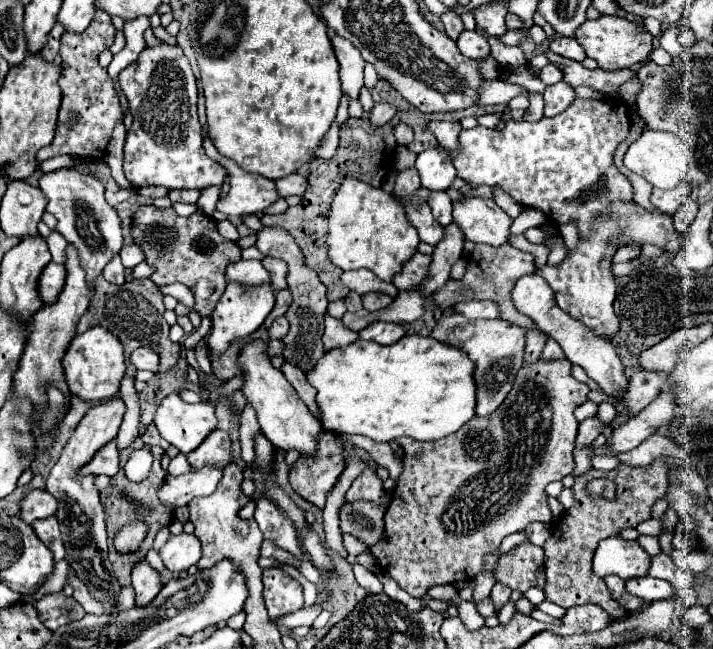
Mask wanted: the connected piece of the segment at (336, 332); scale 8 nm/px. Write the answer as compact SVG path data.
M326 314L326 332L324 332L324 348L338 348L338 346L346 346L350 342L354 342L358 338L356 332L352 332L350 328L344 328L342 320L336 320L332 316Z

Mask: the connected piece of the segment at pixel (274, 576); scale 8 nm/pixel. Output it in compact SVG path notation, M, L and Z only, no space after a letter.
M278 568L264 570L262 580L264 580L262 596L272 620L280 618L282 614L296 612L304 606L302 586L290 576L286 576L282 570Z

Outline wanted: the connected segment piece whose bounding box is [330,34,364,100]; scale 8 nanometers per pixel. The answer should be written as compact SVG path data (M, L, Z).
M330 36L330 42L332 42L332 50L340 62L340 80L342 80L342 92L346 92L350 96L350 100L358 98L360 94L360 88L364 86L364 78L362 78L362 72L364 72L364 58L362 54L358 52L358 48L340 38L340 36Z

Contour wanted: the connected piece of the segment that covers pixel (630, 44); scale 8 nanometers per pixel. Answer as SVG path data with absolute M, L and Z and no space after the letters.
M600 16L598 20L586 20L576 30L576 40L584 46L586 56L594 58L602 70L632 68L634 64L646 62L652 50L652 36L634 22L620 16Z

